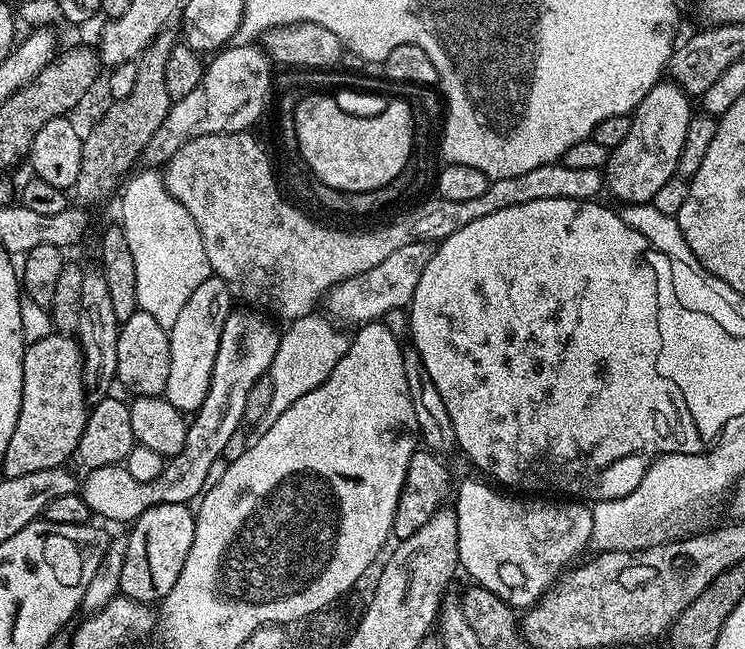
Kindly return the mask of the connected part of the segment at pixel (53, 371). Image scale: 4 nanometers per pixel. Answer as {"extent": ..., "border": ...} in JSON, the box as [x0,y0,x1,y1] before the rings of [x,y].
{"extent":[2,334,86,478],"border":[[[51,334],[28,346],[32,350],[24,350],[28,355],[28,384],[22,382],[22,407],[18,414],[18,422],[14,426],[14,434],[10,434],[6,454],[2,457],[3,475],[7,478],[18,478],[22,474],[67,465],[67,460],[73,459],[86,419],[84,380],[80,377],[86,372],[86,368],[82,363],[82,349],[79,343],[68,334]]]}

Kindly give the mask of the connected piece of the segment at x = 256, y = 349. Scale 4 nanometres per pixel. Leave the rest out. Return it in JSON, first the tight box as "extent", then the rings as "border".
{"extent":[82,310,281,525],"border":[[[233,310],[222,326],[222,338],[218,346],[218,358],[214,358],[214,374],[210,378],[210,390],[194,419],[189,423],[186,446],[165,463],[164,472],[154,482],[138,482],[130,478],[130,470],[124,464],[91,469],[82,480],[82,495],[86,506],[104,520],[117,520],[131,525],[146,510],[159,504],[191,505],[205,491],[208,475],[226,450],[226,442],[235,432],[241,431],[246,393],[258,378],[272,367],[272,359],[280,345],[281,333],[267,320],[260,310]]]}

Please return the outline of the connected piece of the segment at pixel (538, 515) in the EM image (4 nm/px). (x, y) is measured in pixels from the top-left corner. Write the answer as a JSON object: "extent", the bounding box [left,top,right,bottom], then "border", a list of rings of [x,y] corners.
{"extent":[454,480,592,610],"border":[[[464,480],[460,484],[460,489],[455,489],[454,500],[456,496],[456,504],[454,503],[454,511],[457,518],[457,554],[459,556],[459,567],[469,572],[473,576],[472,580],[477,585],[485,587],[486,590],[492,591],[515,610],[527,610],[533,604],[537,604],[544,597],[545,592],[560,579],[562,573],[573,563],[572,559],[583,550],[584,547],[589,547],[592,538],[592,515],[586,510],[586,506],[582,502],[565,502],[560,498],[552,498],[556,500],[532,500],[536,498],[524,498],[528,500],[519,500],[519,495],[505,494],[503,491],[497,490],[491,483],[480,480]]]}

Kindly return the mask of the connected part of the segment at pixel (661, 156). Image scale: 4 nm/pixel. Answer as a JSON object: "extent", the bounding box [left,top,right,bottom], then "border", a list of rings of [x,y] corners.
{"extent":[606,82,694,205],"border":[[[673,82],[655,84],[646,94],[646,98],[642,98],[642,102],[632,116],[630,134],[626,134],[622,146],[611,149],[606,165],[607,191],[612,191],[620,199],[621,205],[649,203],[654,198],[654,194],[658,194],[662,185],[670,182],[670,178],[677,175],[676,167],[678,158],[682,154],[682,142],[686,142],[686,126],[690,126],[694,115],[694,109],[688,103],[690,103],[689,95]]]}

